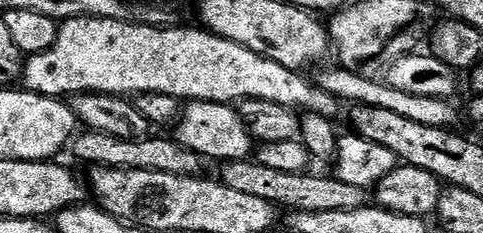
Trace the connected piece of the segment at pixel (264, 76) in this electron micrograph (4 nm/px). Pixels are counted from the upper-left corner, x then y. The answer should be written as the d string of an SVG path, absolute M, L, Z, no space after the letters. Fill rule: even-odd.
M77 17L76 19L64 19L59 23L59 32L53 45L36 55L26 56L23 64L23 74L21 83L26 90L37 93L38 95L50 95L52 97L70 97L72 95L80 95L86 91L98 91L101 95L117 95L120 97L134 97L136 95L144 95L145 93L165 93L169 97L180 101L194 101L197 103L226 103L228 105L238 104L245 99L260 99L261 101L273 101L282 107L298 109L300 112L311 112L313 114L335 117L341 106L340 100L325 92L309 78L306 79L303 73L296 73L290 67L282 67L277 65L277 61L269 61L265 57L261 57L257 53L253 53L249 49L245 49L241 45L237 45L233 41L223 39L220 35L213 35L206 29L198 29L194 31L191 27L180 25L177 27L146 27L145 25L137 25L136 23L126 23L125 21L109 21L108 19L94 19L93 17Z

